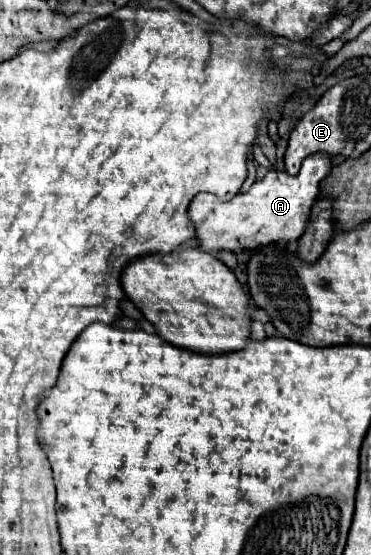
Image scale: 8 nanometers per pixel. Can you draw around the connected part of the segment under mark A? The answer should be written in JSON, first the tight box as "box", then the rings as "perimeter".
{"box":[187,153,331,255],"perimeter":[[[323,153],[309,155],[297,177],[281,171],[267,171],[267,175],[251,185],[247,193],[237,193],[231,201],[219,201],[211,193],[199,193],[189,203],[187,215],[195,225],[195,239],[199,247],[211,255],[219,251],[239,253],[243,249],[267,247],[271,243],[287,243],[303,235],[303,223],[317,199],[319,183],[331,171],[331,157]]]}

